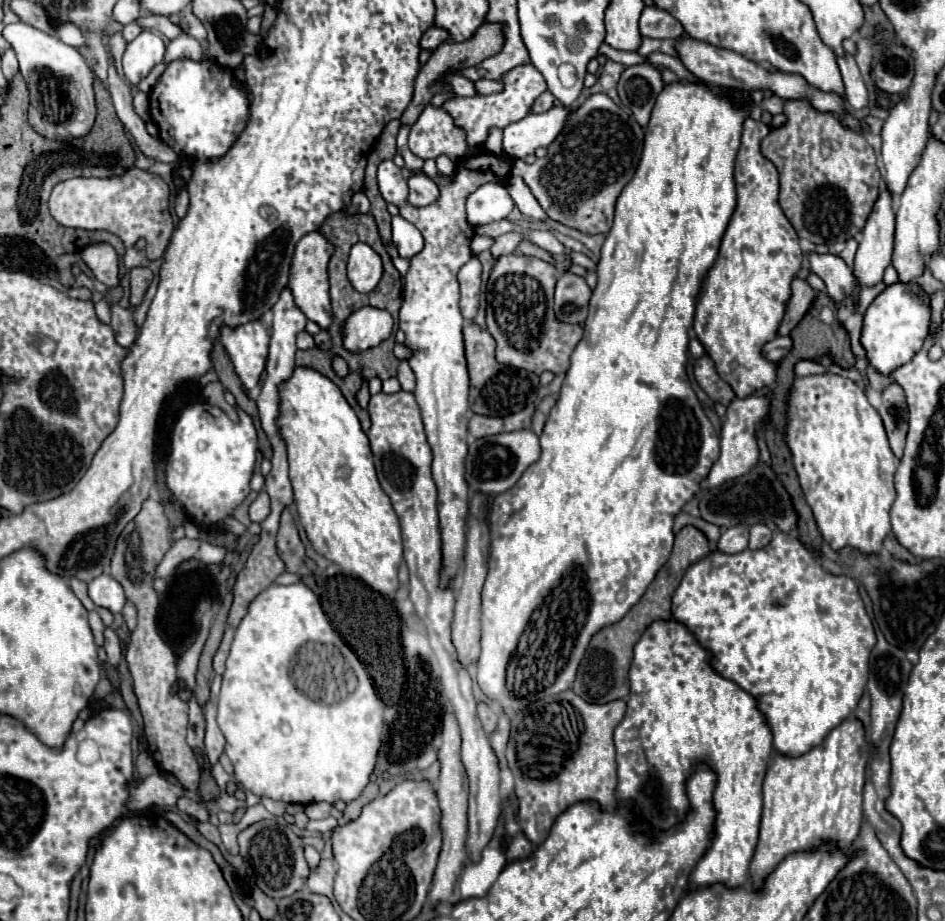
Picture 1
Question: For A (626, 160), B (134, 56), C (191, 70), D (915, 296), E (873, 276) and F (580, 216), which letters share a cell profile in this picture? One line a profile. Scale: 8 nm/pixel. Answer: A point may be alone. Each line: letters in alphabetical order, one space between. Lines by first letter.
A F
B
C
D
E

